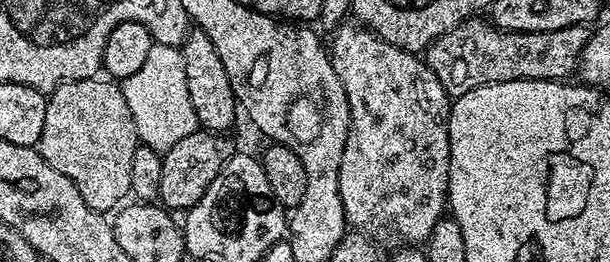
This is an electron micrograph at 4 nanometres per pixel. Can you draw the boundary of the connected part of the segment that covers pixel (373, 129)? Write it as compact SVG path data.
M342 24L338 26L331 42L331 57L333 67L345 89L347 104L349 105L350 132L345 141L345 149L341 151L341 167L339 168L339 192L341 193L341 209L346 223L349 222L354 231L364 232L374 239L398 238L401 244L428 243L435 224L446 213L449 201L449 107L451 96L445 91L445 85L431 72L431 68L416 53L401 50L395 44L384 42L378 34L373 33L368 26L360 24Z

